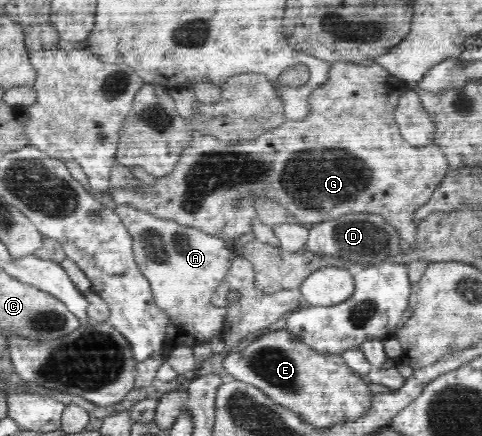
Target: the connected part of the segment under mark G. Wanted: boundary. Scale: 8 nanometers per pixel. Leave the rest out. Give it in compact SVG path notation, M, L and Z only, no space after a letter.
M335 61L329 80L310 94L310 114L306 118L287 120L255 140L237 144L223 144L209 134L194 133L191 144L180 154L178 162L166 176L155 177L153 185L140 181L138 188L111 188L111 202L116 206L133 206L138 211L174 220L182 226L197 228L215 238L233 242L237 236L252 234L250 220L257 216L252 200L255 196L264 195L278 201L288 214L300 216L303 206L304 225L308 227L354 213L381 216L398 231L407 246L414 246L417 233L414 213L430 200L449 168L438 145L432 143L416 148L400 136L394 112L402 94L412 89L412 84L390 75L377 63L366 67Z

